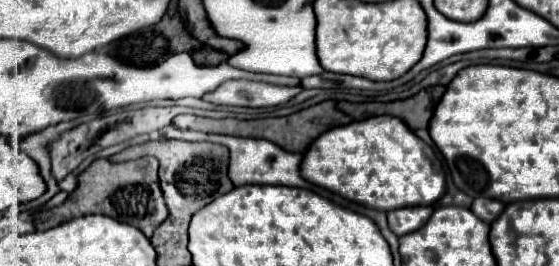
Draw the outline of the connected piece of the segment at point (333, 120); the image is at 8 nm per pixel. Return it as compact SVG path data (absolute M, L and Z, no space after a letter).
M323 101L319 105L313 105L309 109L303 109L299 113L293 113L289 117L269 117L269 119L255 119L255 121L239 121L239 119L205 119L197 115L179 115L173 119L173 125L177 129L191 129L191 131L203 131L203 133L221 133L221 135L235 135L235 137L251 137L251 139L267 139L279 147L283 147L289 153L303 153L321 133L327 129L339 127L349 123L351 117L345 115L335 107L335 101Z

